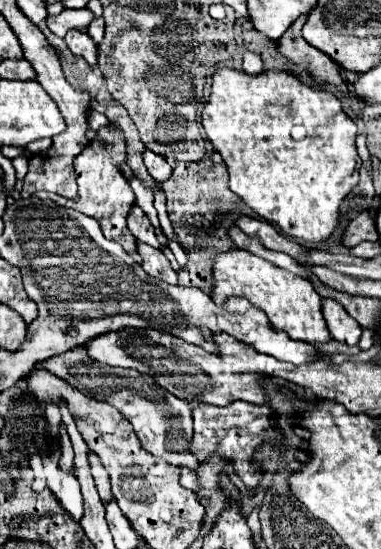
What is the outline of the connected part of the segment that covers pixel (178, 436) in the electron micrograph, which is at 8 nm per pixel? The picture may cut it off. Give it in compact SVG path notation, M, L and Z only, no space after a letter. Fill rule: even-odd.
M81 347L69 353L55 355L49 361L41 361L33 369L47 369L57 377L61 377L63 381L69 381L71 385L81 389L85 395L93 395L95 399L113 405L133 425L137 437L141 439L141 445L153 457L161 457L171 465L189 467L191 471L197 469L199 461L189 451L189 443L193 437L193 419L191 419L189 403L181 401L179 397L163 389L159 383L151 381L151 377L143 377L141 373L131 369L119 369L119 367L97 363Z

